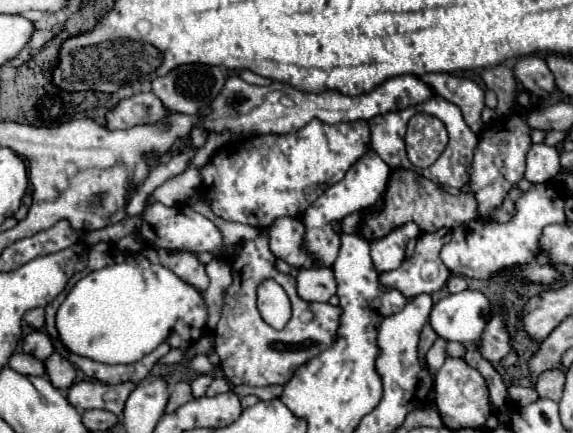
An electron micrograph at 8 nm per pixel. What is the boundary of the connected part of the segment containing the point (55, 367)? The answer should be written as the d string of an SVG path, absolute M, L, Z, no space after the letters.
M54 352L46 362L46 372L50 382L60 388L60 390L68 390L74 382L76 382L76 368L70 364L68 358L64 358L62 354Z

